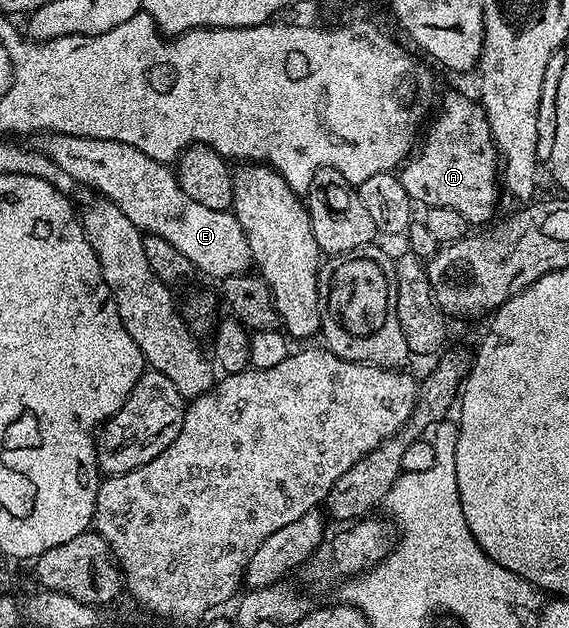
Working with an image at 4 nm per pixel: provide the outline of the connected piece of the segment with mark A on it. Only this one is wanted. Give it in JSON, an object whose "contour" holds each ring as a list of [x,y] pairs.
{"contour":[[[446,93],[442,110],[425,126],[416,152],[401,166],[404,191],[422,207],[452,207],[471,226],[482,225],[494,213],[500,193],[500,158],[486,112],[477,100],[462,93]]]}

